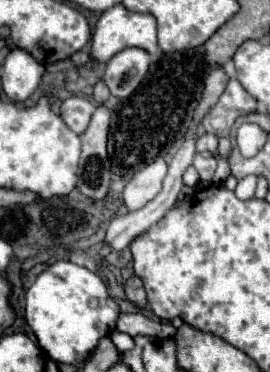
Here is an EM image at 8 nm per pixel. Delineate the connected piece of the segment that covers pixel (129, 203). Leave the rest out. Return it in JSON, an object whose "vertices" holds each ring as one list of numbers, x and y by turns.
{"vertices":[[159,156,153,164,145,166,143,170,139,170,127,182,127,186,123,190,123,200,125,200,127,210,129,212,139,210,149,200,153,200,155,194,161,190,165,174,167,174,167,160,163,156]]}

